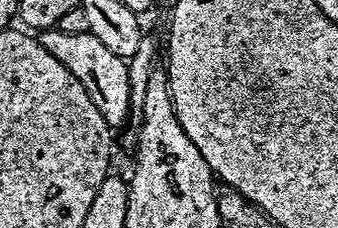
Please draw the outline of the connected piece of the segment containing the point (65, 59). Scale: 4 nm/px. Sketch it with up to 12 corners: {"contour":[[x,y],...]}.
{"contour":[[89,31],[40,32],[109,128],[129,123],[128,62]]}

